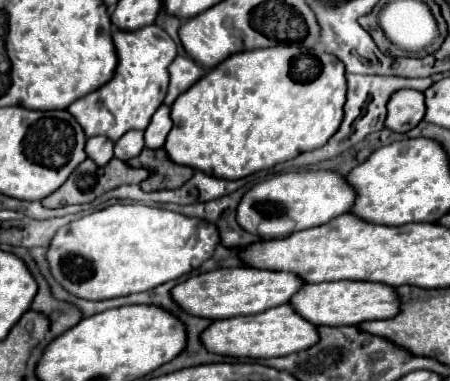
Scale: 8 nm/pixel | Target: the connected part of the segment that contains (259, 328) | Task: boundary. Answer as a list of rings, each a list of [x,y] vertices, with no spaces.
[[[277,306],[269,308],[261,314],[253,316],[237,316],[227,320],[215,320],[205,328],[201,334],[201,344],[207,352],[219,354],[219,356],[233,356],[233,358],[273,358],[273,356],[287,356],[291,352],[309,348],[317,340],[317,328],[299,318],[299,314],[289,306]]]

